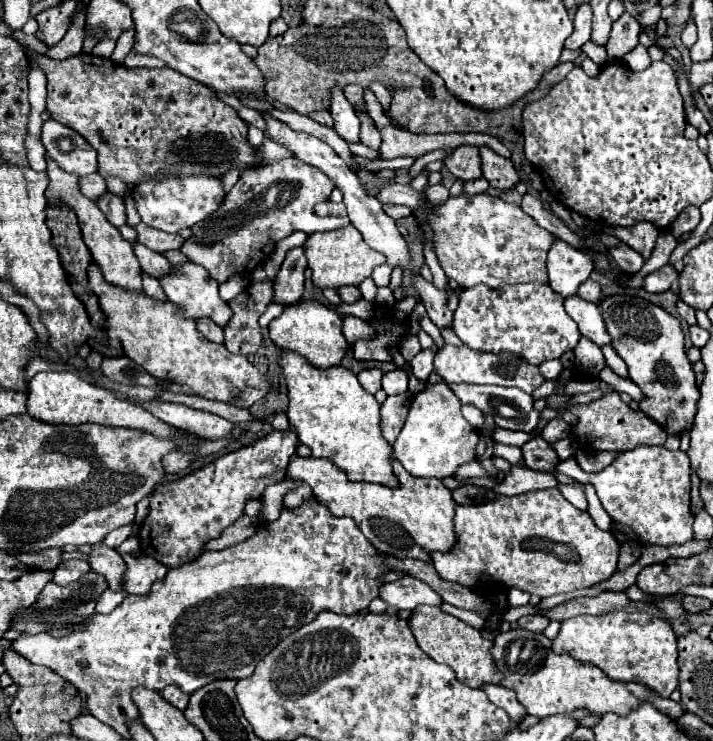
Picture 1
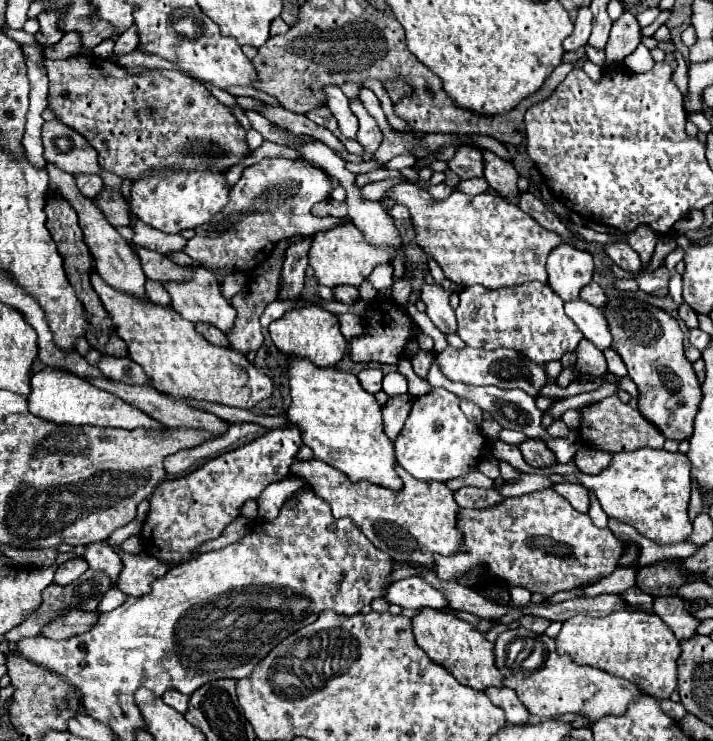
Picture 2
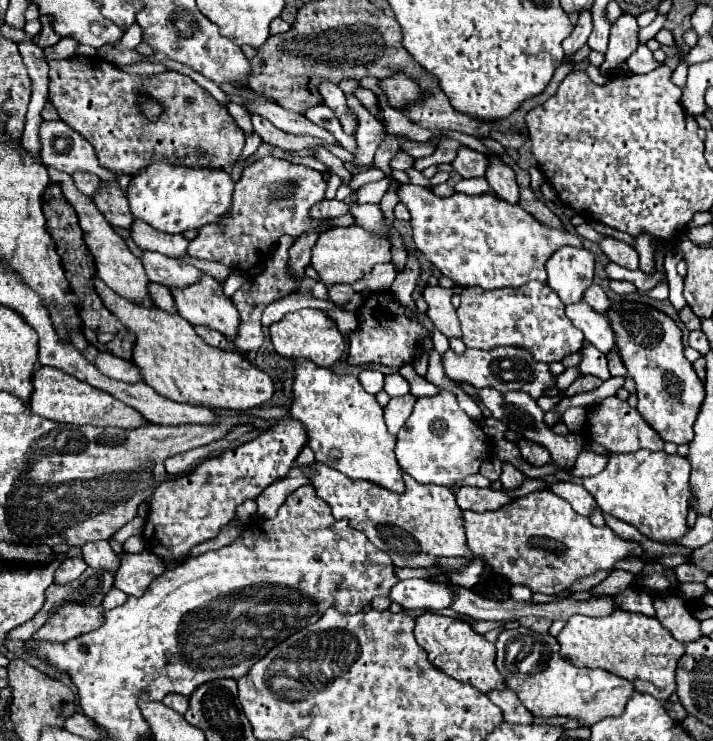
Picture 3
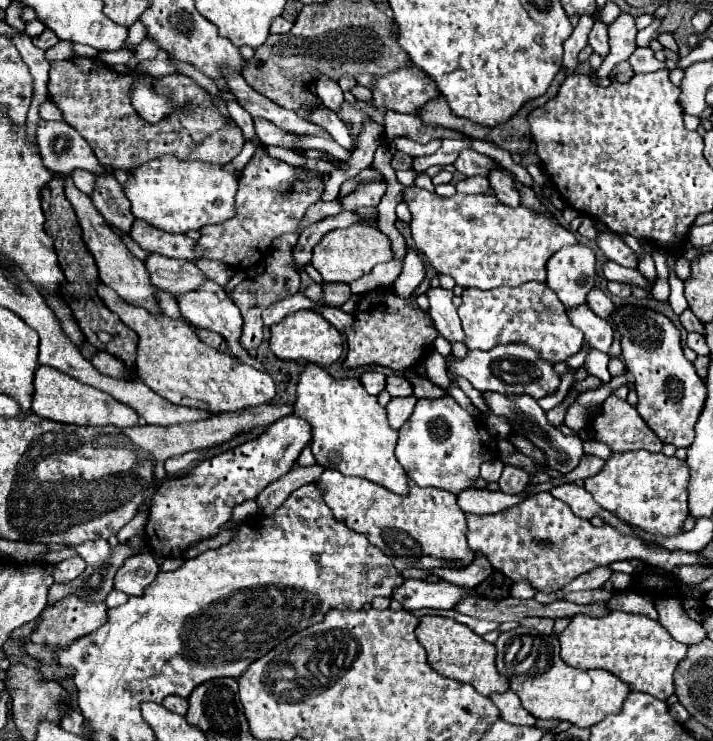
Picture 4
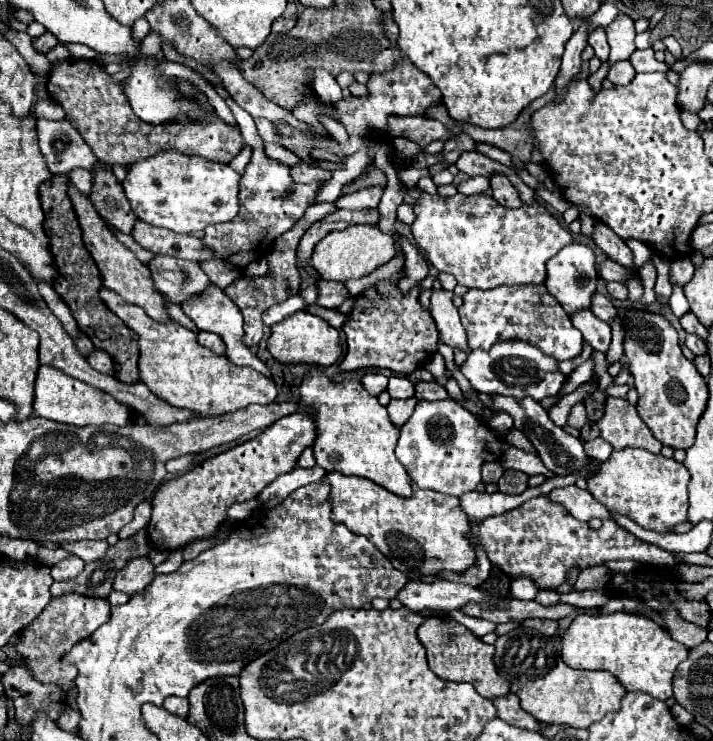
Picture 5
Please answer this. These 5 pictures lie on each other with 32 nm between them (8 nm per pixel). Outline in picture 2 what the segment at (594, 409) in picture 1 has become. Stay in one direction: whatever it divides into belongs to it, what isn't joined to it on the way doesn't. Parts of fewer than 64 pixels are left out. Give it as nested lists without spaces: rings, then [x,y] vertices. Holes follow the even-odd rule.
[[[612,394],[608,398],[604,398],[602,402],[590,404],[582,410],[582,426],[580,426],[580,436],[582,442],[586,446],[592,448],[600,448],[606,452],[632,452],[636,448],[662,448],[664,446],[664,436],[660,436],[660,432],[656,432],[652,428],[652,424],[648,424],[644,420],[644,416],[640,416],[640,412],[636,412],[636,408],[630,408],[628,404],[624,404],[618,394]]]

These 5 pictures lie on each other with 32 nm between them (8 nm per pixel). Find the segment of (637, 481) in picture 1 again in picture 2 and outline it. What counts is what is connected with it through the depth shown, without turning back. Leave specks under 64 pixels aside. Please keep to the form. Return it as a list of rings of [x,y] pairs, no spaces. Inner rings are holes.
[[[500,440],[493,445],[493,457],[506,461],[517,470],[525,473],[550,476],[552,474],[568,474],[576,478],[582,486],[592,490],[602,506],[602,510],[616,520],[622,520],[634,526],[642,536],[658,542],[658,544],[674,544],[684,542],[690,532],[692,524],[688,520],[688,502],[690,502],[690,464],[686,454],[680,452],[666,452],[666,450],[650,450],[640,448],[636,452],[622,452],[614,454],[610,466],[596,476],[580,474],[574,466],[574,461],[568,464],[554,464],[546,468],[529,466],[516,445],[510,445]]]

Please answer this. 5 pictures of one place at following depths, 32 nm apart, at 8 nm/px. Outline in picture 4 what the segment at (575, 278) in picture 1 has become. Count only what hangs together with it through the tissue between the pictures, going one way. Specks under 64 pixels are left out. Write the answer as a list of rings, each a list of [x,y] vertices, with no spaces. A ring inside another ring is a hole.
[[[580,244],[580,248],[562,248],[548,264],[546,286],[558,296],[566,310],[586,304],[588,292],[594,288],[594,252]]]

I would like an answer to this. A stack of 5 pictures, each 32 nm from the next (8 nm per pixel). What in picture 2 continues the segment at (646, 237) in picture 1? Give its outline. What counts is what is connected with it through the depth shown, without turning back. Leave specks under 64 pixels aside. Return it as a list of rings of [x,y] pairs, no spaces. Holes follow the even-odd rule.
[[[640,226],[636,232],[630,232],[626,236],[628,236],[630,246],[638,252],[638,256],[642,260],[642,268],[648,268],[648,264],[652,260],[652,254],[654,254],[654,246],[656,246],[658,236],[648,226]]]

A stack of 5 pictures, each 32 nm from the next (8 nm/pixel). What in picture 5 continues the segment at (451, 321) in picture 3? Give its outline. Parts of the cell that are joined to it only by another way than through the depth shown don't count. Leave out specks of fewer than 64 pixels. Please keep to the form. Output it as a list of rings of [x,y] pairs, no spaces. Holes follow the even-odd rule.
[[[434,290],[432,292],[432,304],[430,304],[430,314],[438,326],[440,332],[440,340],[444,344],[448,344],[450,348],[458,348],[462,352],[470,352],[468,344],[466,344],[466,330],[460,324],[458,318],[458,308],[452,304],[452,296],[454,292],[446,292],[446,290]]]

